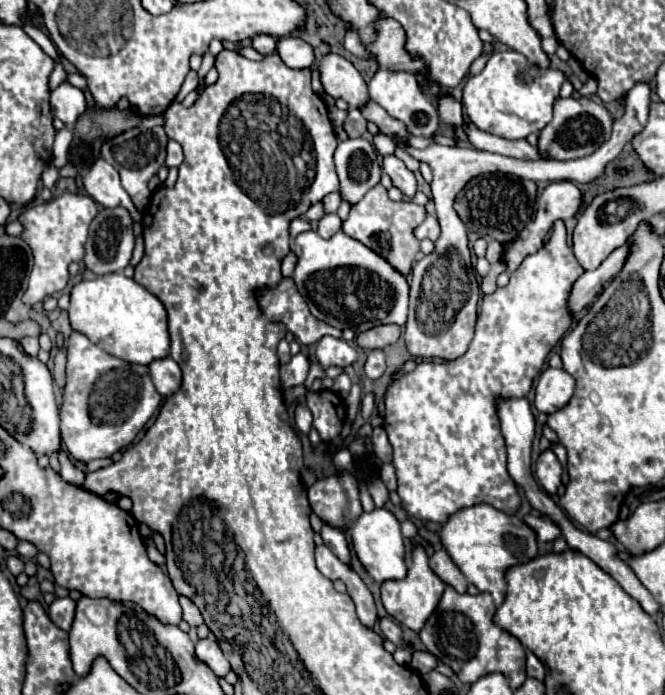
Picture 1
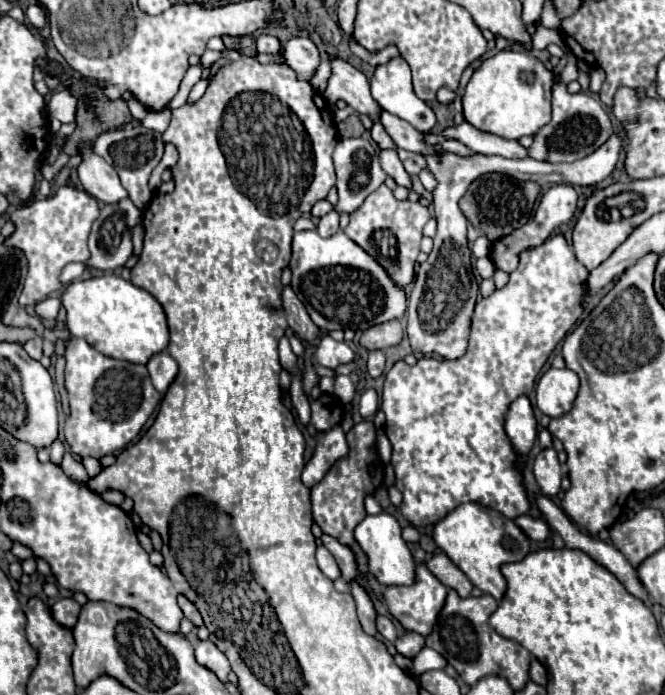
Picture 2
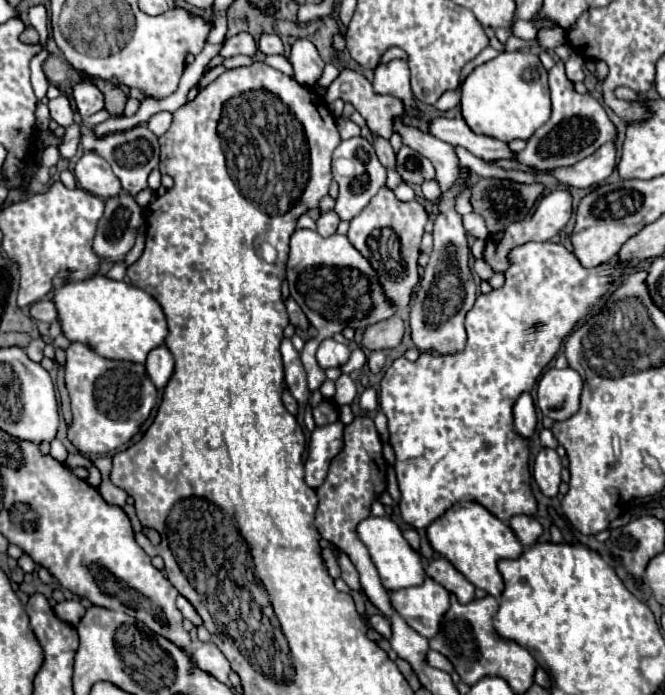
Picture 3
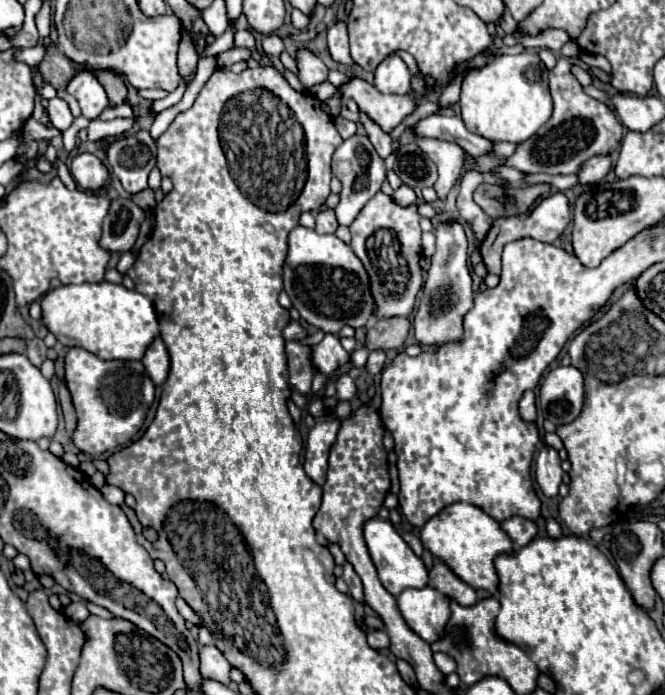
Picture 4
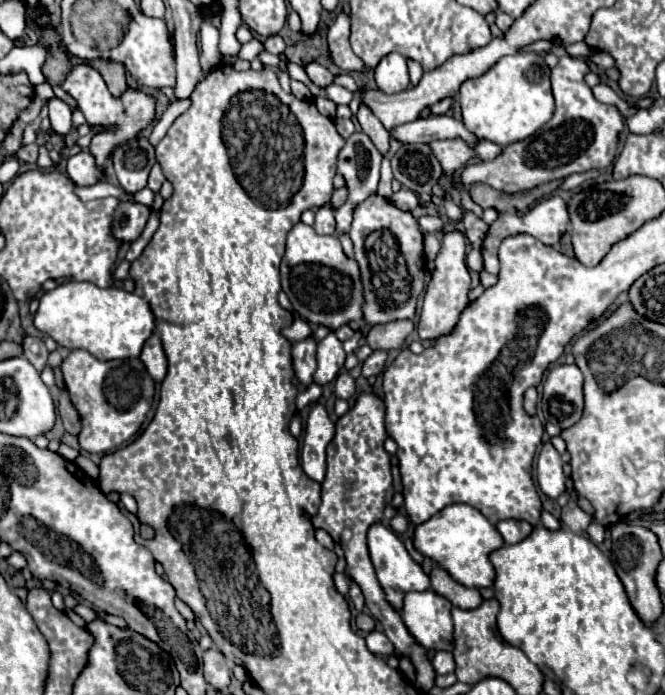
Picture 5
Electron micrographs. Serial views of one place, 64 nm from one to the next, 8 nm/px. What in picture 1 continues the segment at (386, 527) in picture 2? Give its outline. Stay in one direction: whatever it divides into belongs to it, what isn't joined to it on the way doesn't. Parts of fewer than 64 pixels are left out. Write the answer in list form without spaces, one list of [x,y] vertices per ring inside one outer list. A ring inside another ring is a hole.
[[[376,508],[374,512],[364,512],[356,524],[350,530],[352,536],[352,546],[360,558],[360,562],[364,564],[364,568],[368,570],[368,574],[378,582],[386,582],[386,580],[402,580],[406,578],[406,550],[404,550],[404,538],[400,534],[400,522],[396,520],[396,516],[384,508]]]

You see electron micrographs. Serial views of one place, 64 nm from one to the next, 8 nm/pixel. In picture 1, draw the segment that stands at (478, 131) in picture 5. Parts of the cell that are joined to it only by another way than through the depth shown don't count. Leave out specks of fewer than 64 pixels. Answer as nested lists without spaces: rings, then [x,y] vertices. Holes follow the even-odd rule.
[[[500,50],[486,62],[486,66],[480,74],[466,80],[464,94],[462,94],[462,106],[466,110],[466,116],[470,118],[470,122],[476,128],[502,136],[502,138],[508,138],[508,140],[520,140],[532,132],[540,132],[552,120],[552,104],[554,104],[564,80],[566,80],[566,76],[562,70],[534,68],[526,56],[522,56],[514,50]]]

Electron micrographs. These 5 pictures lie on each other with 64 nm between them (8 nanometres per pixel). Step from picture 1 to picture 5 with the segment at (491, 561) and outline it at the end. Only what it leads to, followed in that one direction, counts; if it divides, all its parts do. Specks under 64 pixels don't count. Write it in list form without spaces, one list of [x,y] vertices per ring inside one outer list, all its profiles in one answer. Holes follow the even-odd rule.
[[[450,504],[430,520],[414,528],[414,548],[438,562],[456,582],[468,588],[484,588],[494,584],[494,566],[488,560],[490,552],[498,550],[504,540],[498,530],[472,506],[468,504]]]

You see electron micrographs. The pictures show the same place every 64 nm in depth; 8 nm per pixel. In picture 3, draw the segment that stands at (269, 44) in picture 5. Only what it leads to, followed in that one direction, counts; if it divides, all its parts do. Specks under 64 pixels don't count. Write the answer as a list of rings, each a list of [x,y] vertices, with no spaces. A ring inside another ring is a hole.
[[[262,34],[258,48],[264,54],[282,54],[284,52],[284,46],[282,46],[282,40],[278,34]]]

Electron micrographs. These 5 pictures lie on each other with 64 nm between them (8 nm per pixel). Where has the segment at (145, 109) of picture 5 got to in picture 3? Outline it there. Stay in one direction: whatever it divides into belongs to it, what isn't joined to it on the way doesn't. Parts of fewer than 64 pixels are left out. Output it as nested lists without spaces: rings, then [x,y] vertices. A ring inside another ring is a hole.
[[[84,78],[80,80],[74,88],[72,88],[72,98],[76,102],[76,108],[82,116],[90,116],[90,114],[96,114],[98,110],[104,108],[104,96],[102,92],[98,90],[98,86],[90,80],[90,78]]]

